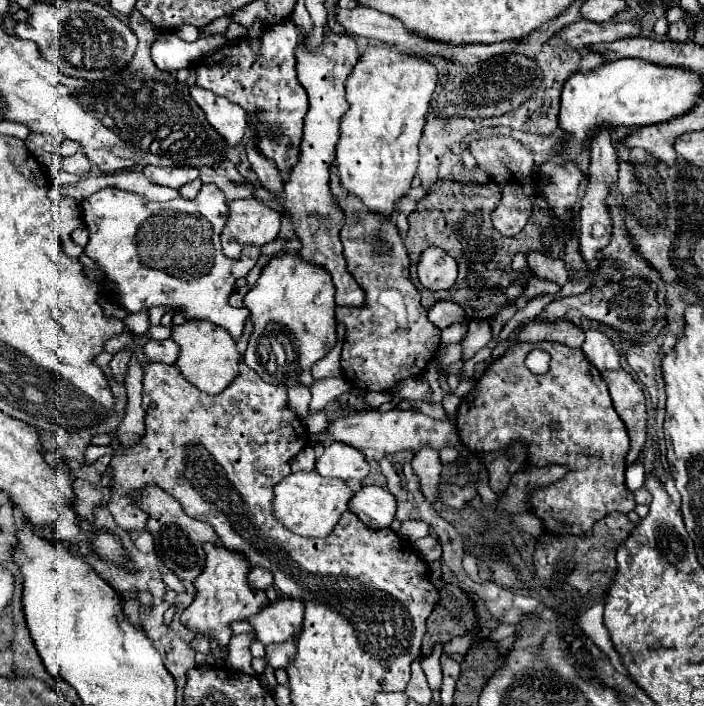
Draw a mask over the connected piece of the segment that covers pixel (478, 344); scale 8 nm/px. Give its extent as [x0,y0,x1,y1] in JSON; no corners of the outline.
[462,319,492,359]

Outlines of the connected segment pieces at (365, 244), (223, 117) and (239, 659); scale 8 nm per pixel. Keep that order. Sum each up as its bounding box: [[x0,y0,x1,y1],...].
[[332,163,442,391],[188,85,246,145],[226,633,256,675]]

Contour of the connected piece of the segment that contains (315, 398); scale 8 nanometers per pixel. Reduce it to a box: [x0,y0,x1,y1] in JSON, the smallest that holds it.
[310,378,351,413]

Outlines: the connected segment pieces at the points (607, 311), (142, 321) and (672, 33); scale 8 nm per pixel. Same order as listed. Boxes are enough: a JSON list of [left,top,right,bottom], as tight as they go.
[[538,275,660,335],[124,311,150,333],[668,21,688,43]]

